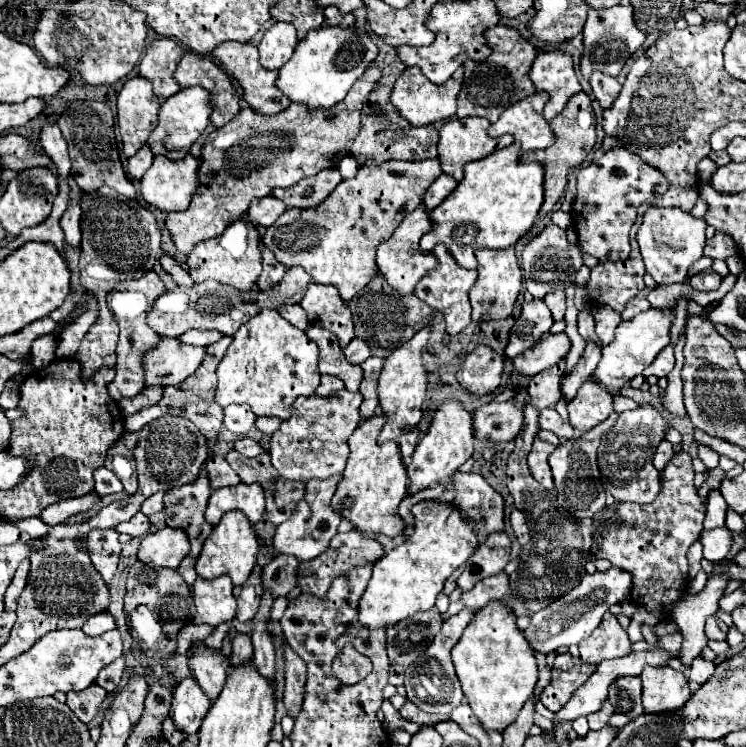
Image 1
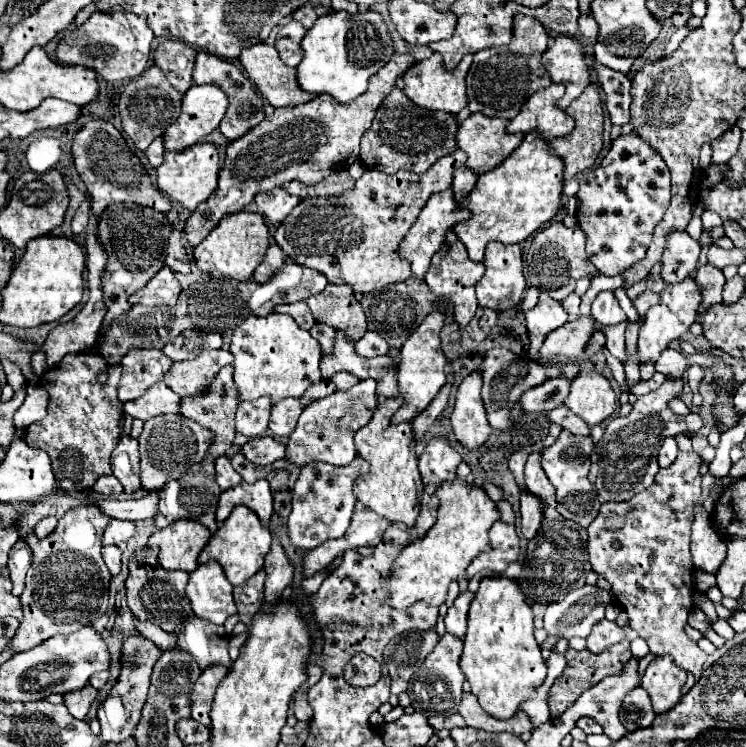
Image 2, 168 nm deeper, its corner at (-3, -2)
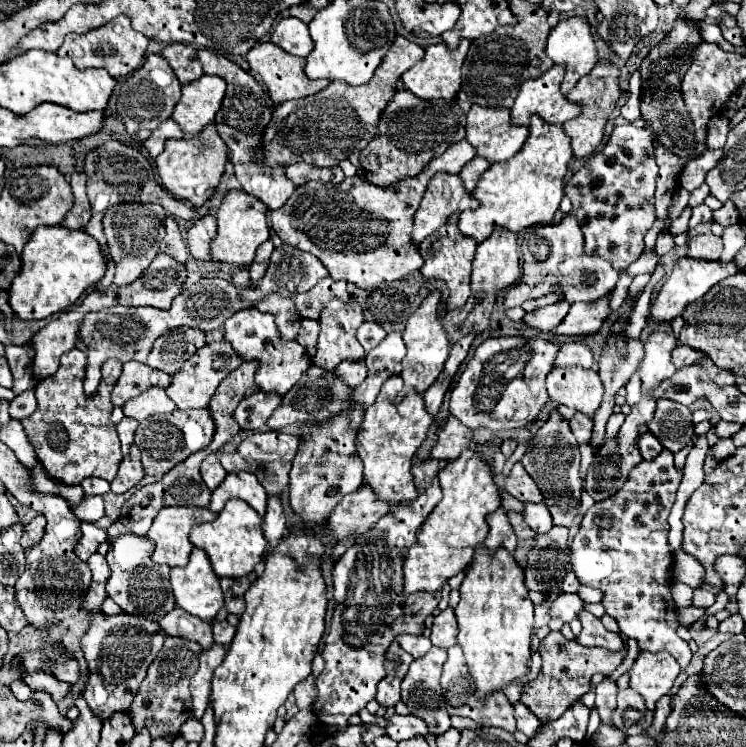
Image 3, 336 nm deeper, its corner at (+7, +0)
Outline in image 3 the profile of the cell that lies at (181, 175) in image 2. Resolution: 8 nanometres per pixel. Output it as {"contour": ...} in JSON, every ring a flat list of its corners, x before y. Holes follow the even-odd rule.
{"contour":[[211,122,209,126,203,128,199,140,187,140,187,138,167,140,165,150,155,158,155,164,157,164,161,184,173,198,187,200,193,206,203,206,219,184,219,178,225,170,225,160,227,160,227,146,217,136,215,124]]}

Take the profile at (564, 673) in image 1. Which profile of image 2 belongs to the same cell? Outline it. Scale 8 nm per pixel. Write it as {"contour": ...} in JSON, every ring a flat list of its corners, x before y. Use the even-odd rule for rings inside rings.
{"contour":[[623,640,623,642,619,642,619,644,613,644,611,648,605,648,605,650,599,652,599,654,593,654,593,652,589,652,587,648,585,648,585,650,567,648,565,658,567,658,567,666,565,666,563,674,553,682,553,686,551,686,551,690,549,690,549,698,547,698,551,718,561,716,587,688,593,688,593,686,599,684,605,676,617,676,619,672,623,672,623,666,627,664,627,660,631,660,631,650,629,650,629,640]]}

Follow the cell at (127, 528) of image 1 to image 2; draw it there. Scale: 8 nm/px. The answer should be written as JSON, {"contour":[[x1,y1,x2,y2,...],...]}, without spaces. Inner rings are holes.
{"contour":[[111,520,103,532,103,546,109,544,119,544,127,542,135,534,135,524,133,522,123,522,123,520]]}

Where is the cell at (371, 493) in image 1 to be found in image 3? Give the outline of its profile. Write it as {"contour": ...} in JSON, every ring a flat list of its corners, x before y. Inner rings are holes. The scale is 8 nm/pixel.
{"contour":[[399,376,387,380,375,400,373,406,365,412,365,420,361,428,357,430,357,454,365,466,363,470,363,484,367,484,377,500,389,502,389,504,401,504,407,500,417,498,413,476,409,472,411,458,415,456,417,448,427,436,427,430,431,426,431,416,423,408,423,396,417,398,417,394,407,394,399,404,395,404,395,396,403,388,403,382]]}

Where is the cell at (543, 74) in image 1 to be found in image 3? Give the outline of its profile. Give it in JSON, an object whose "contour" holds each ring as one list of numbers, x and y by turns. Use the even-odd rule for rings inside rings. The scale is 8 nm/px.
{"contour":[[585,18,561,20,547,38,547,56,555,64,565,64,565,78,561,82,561,92,567,94,583,74,597,64,595,42,591,28]]}

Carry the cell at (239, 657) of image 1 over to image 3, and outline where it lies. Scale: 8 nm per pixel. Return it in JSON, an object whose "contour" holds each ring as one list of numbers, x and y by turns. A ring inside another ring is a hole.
{"contour":[[227,620,225,622,213,622,213,638,215,638,215,644,229,648,231,642,233,642,233,636,235,636,235,628]]}

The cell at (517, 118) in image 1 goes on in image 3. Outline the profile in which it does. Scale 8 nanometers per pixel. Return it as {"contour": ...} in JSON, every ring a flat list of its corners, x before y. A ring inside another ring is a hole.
{"contour":[[553,66,537,80,523,82,519,96,511,108,511,122,515,126,527,126,533,114,541,116,547,124,565,124,567,120,575,118,581,108,565,100,559,90,563,80,565,68]]}

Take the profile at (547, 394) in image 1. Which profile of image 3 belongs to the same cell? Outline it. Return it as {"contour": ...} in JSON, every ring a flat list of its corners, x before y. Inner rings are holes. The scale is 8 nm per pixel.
{"contour":[[517,462,511,470,511,474,505,478,505,486,503,486,511,496,515,496,521,502,543,502,541,498,541,490,537,488,537,484,533,482,533,478,529,478,529,474,525,472,523,464]]}

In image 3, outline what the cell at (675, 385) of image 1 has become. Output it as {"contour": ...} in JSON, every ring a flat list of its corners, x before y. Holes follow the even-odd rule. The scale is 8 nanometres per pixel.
{"contour":[[711,232,689,240,689,258,715,262,719,260,721,252,723,252,723,242,719,236,713,236]]}

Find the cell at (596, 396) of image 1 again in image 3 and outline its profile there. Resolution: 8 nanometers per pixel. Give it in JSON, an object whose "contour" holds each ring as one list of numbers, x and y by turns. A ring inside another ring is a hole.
{"contour":[[557,366,547,376,547,394,555,404,565,404,573,410,579,410,587,416,593,416,603,400,603,384,595,370,581,366]]}

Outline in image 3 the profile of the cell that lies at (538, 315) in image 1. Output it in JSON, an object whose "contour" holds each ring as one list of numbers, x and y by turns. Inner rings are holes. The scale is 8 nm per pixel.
{"contour":[[561,300,557,304,549,304,549,306,543,306,539,310,533,310,533,312,525,312,525,318,523,322,531,328,537,328,539,332,549,332,553,330,555,326,559,326,559,322,565,318,565,314,569,312,569,302,567,300]]}

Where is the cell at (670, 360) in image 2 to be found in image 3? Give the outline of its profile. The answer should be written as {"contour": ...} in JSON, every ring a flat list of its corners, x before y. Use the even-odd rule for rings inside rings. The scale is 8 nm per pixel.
{"contour":[[677,345,672,351,671,360,676,369,681,369,705,356,707,356,705,353,689,346]]}

